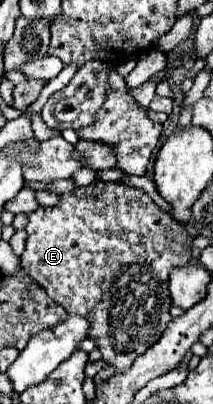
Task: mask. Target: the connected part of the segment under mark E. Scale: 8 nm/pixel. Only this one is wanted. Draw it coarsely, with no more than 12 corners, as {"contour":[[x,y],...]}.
{"contour":[[96,181],[28,215],[24,271],[116,373],[170,323],[188,231]]}

